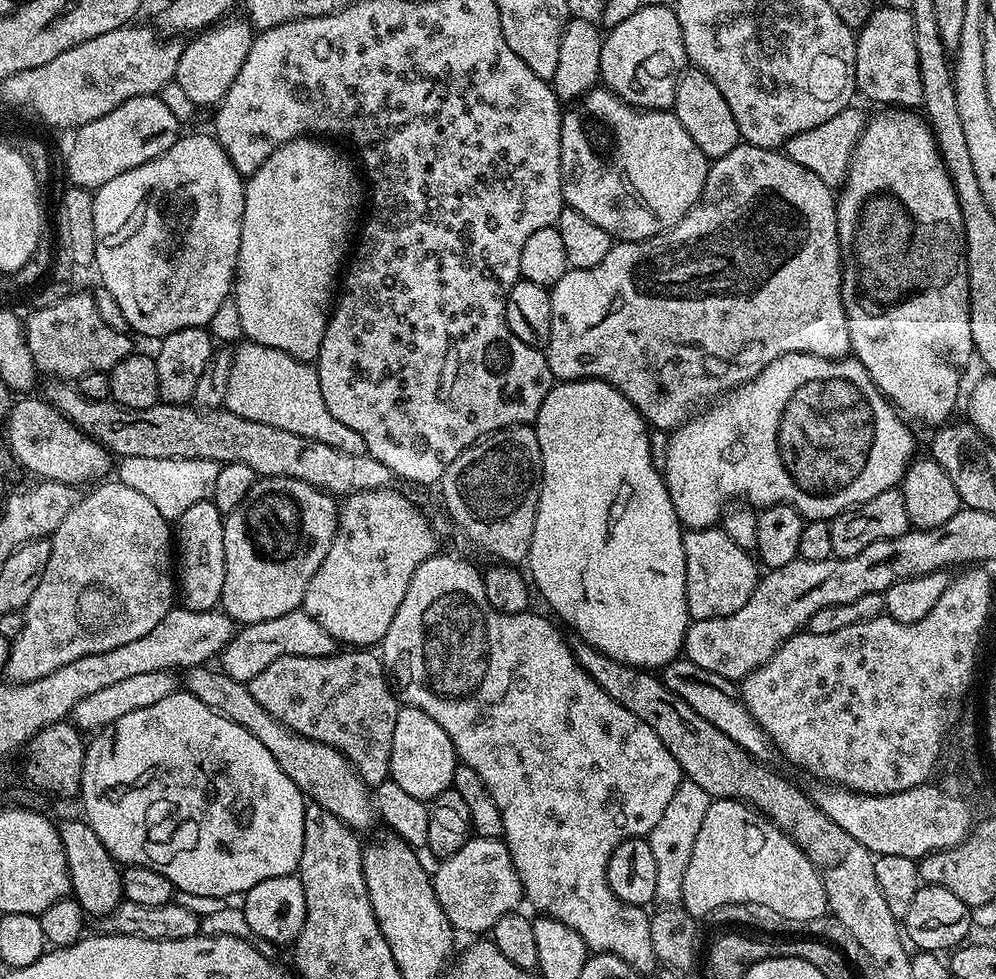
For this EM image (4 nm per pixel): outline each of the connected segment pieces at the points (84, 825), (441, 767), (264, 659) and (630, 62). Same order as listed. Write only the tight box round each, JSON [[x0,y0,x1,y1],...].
[[59,818,124,917],[390,707,458,802],[218,610,338,682],[600,6,685,109]]

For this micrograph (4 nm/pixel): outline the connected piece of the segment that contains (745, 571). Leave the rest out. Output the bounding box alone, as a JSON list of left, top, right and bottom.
[684,526,762,620]

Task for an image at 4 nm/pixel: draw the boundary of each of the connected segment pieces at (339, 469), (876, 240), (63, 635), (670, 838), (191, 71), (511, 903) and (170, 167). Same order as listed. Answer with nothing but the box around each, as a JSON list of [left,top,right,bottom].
[[42,378,393,498],[836,106,974,426],[3,482,174,684],[646,778,713,906],[175,19,254,106],[431,835,524,934],[94,135,245,338]]

